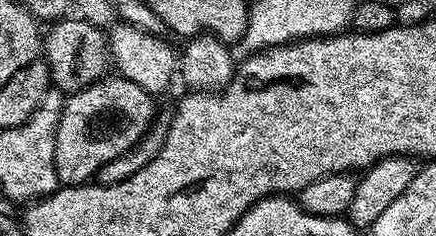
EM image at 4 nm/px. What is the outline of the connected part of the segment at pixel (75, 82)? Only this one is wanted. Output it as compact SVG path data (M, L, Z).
M67 16L56 21L43 38L43 58L49 67L50 81L61 92L72 94L102 79L110 69L108 39L95 24L78 16Z

